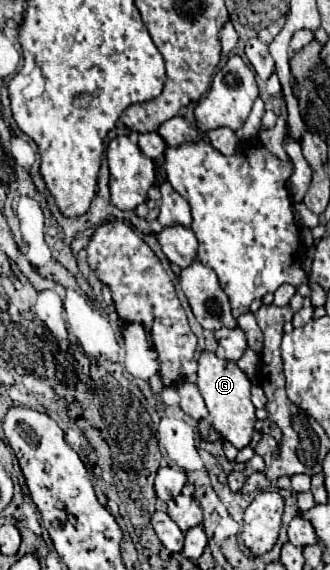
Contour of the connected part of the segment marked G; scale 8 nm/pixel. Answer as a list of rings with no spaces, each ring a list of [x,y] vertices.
[[[202,351],[200,359],[198,359],[198,389],[206,401],[214,429],[226,441],[230,441],[236,449],[246,447],[254,433],[254,423],[256,423],[254,411],[256,409],[250,401],[250,387],[252,387],[250,379],[234,361],[220,359],[220,357],[216,357],[216,353]]]

